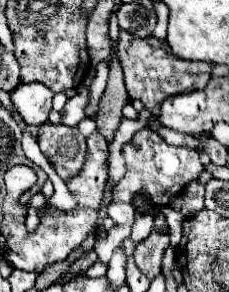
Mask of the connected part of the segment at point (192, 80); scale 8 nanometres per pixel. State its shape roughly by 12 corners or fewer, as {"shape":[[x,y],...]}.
{"shape":[[120,33],[130,99],[154,117],[172,95],[204,89],[212,65],[176,57],[166,41]]}

